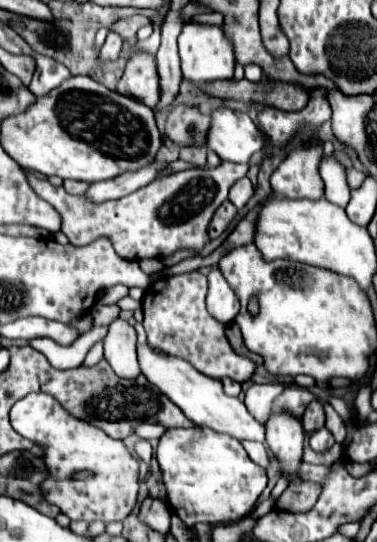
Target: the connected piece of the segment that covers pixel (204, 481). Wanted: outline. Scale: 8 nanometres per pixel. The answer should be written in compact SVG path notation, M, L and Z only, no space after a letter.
M211 428L167 430L157 446L157 462L163 472L167 500L173 512L187 524L229 524L245 518L267 486L261 466L251 462L239 440L217 434Z

